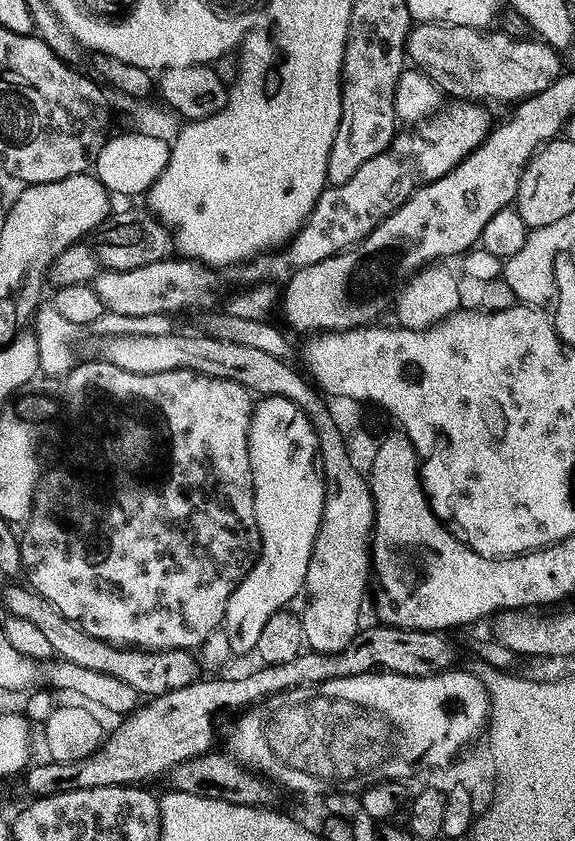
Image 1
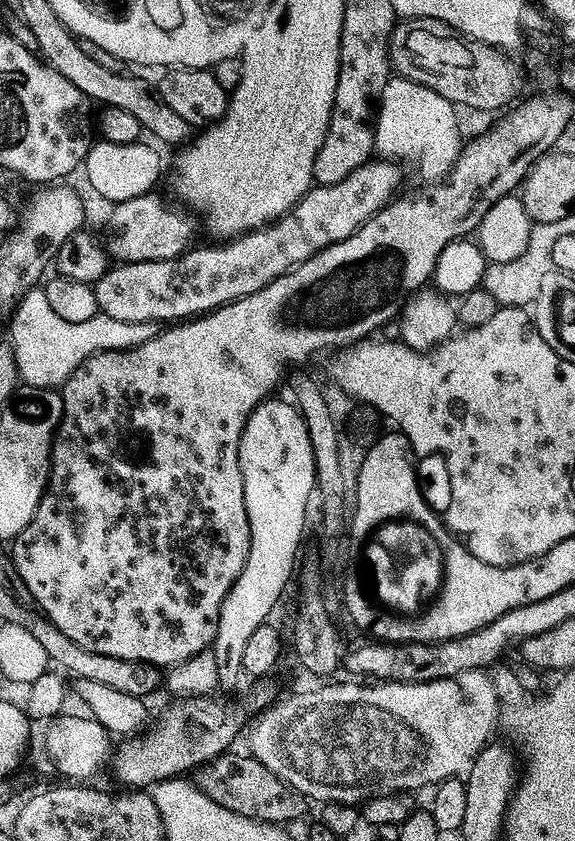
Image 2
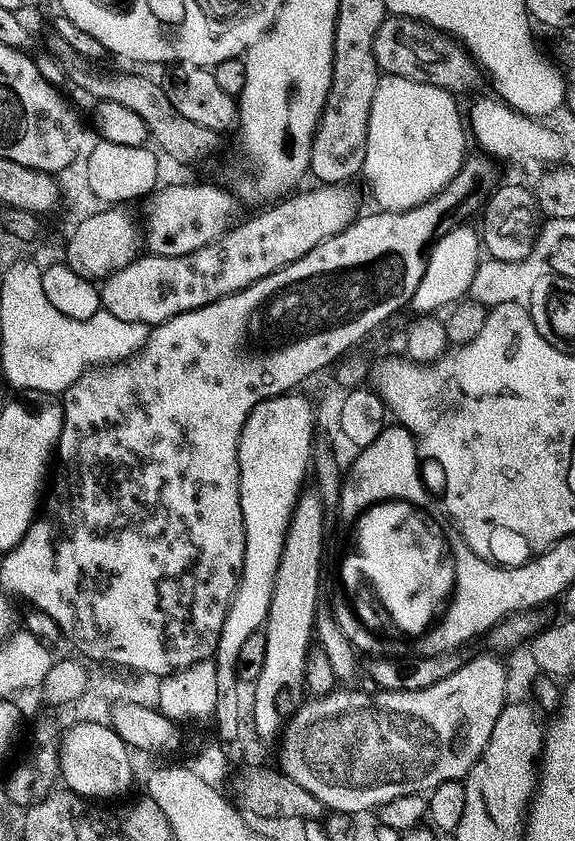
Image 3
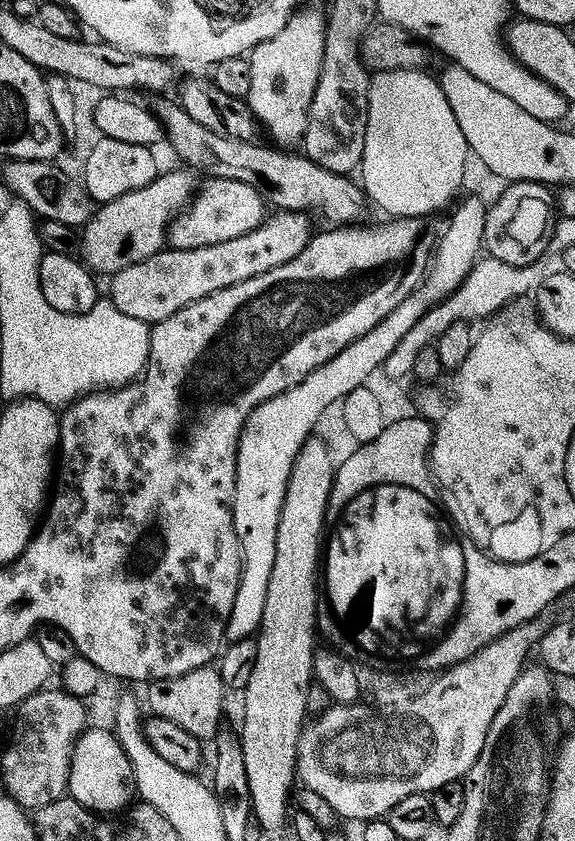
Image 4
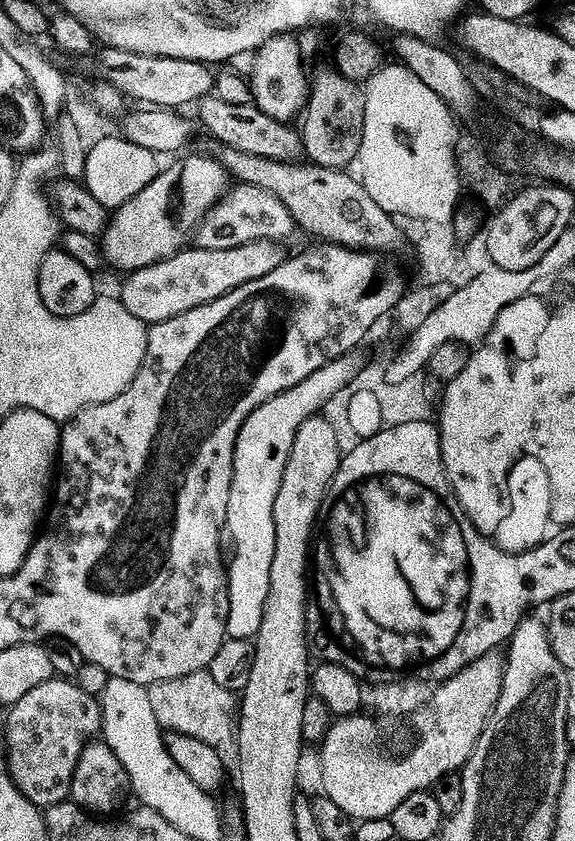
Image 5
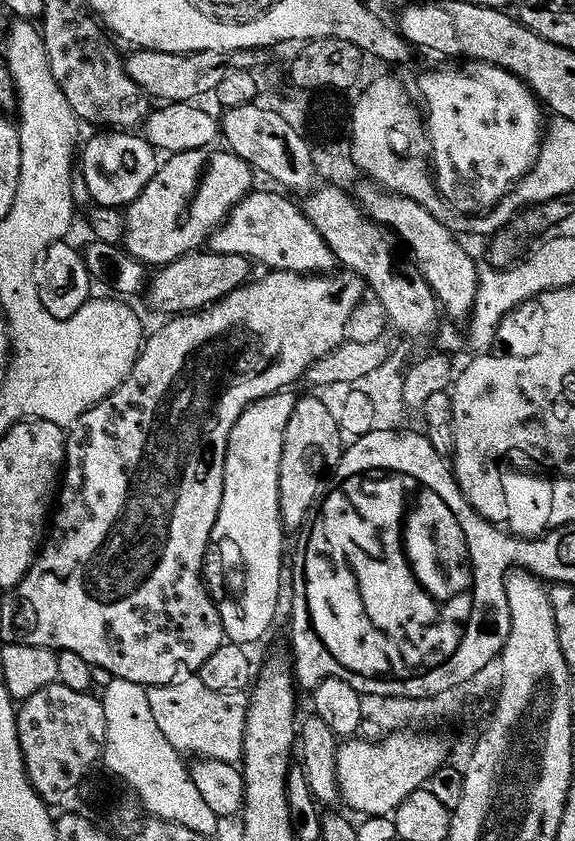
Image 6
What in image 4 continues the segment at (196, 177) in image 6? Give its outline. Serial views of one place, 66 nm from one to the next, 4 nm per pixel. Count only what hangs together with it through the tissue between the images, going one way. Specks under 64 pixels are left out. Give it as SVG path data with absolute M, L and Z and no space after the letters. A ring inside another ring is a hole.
M180 168L173 172L161 171L146 186L103 201L102 206L95 209L92 219L82 229L82 239L78 244L83 263L93 273L121 272L126 266L134 266L134 262L142 262L165 247L169 222L188 207L188 201L194 195L193 173Z

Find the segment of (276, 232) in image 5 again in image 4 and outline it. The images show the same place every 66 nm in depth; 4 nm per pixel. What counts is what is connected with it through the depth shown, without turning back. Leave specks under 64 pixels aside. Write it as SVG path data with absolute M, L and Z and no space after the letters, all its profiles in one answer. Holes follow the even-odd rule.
M208 178L188 201L188 207L172 217L168 224L166 244L178 250L198 250L202 246L218 246L230 242L230 238L242 238L250 230L264 223L265 197L246 182L234 182L230 178Z

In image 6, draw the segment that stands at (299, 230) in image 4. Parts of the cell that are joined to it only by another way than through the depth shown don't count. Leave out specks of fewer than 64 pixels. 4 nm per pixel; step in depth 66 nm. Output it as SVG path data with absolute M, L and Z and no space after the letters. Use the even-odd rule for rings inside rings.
M207 250L188 252L174 262L157 267L146 284L147 303L165 314L187 314L198 312L209 304L215 304L223 296L240 287L249 279L250 261L238 254L218 254Z

